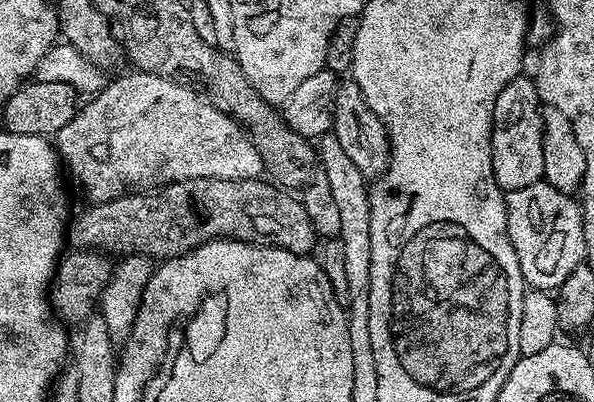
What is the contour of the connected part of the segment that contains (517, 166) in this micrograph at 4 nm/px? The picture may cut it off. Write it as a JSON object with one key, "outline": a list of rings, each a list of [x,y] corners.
{"outline":[[[520,74],[500,92],[494,104],[494,132],[490,136],[492,170],[503,193],[524,190],[544,177],[544,126],[538,87],[533,79]]]}

